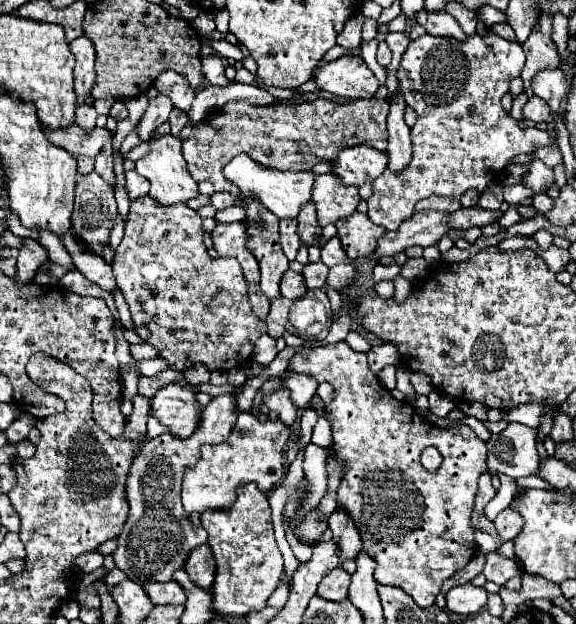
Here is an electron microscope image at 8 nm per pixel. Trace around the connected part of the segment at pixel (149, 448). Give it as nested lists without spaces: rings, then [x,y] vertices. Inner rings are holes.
[[[234,388],[234,392],[224,394],[224,396],[216,396],[208,406],[202,408],[202,422],[198,426],[198,430],[190,436],[190,438],[178,438],[172,434],[162,434],[158,438],[152,438],[144,444],[142,452],[136,456],[136,460],[130,466],[130,474],[128,474],[128,482],[126,482],[126,498],[130,504],[130,514],[124,522],[124,528],[118,536],[118,548],[114,550],[114,566],[120,568],[126,578],[134,580],[134,582],[146,582],[146,580],[154,580],[154,582],[170,582],[174,572],[178,568],[184,566],[184,562],[188,560],[188,552],[192,552],[196,546],[206,544],[206,530],[194,530],[192,522],[188,520],[186,510],[182,508],[180,502],[180,484],[182,484],[182,476],[186,472],[186,468],[194,468],[194,464],[198,462],[200,456],[200,446],[202,444],[220,444],[222,440],[226,440],[234,428],[234,420],[238,418],[236,414],[236,400],[234,394],[238,392],[238,388]]]

